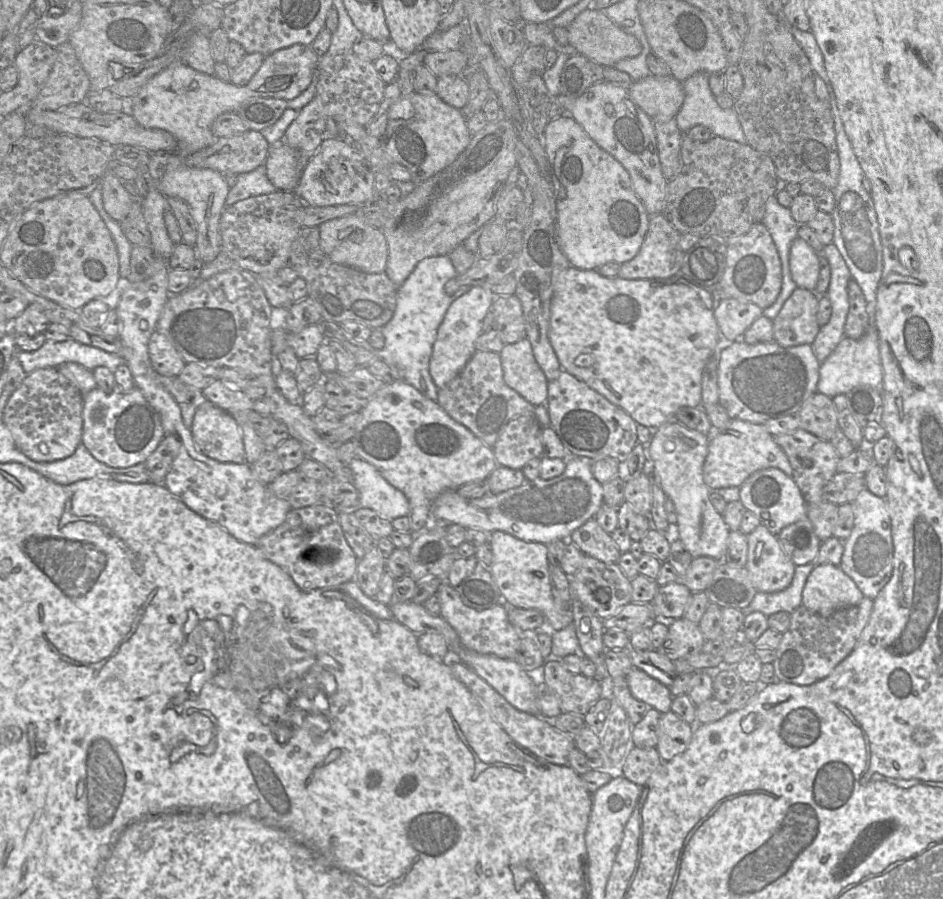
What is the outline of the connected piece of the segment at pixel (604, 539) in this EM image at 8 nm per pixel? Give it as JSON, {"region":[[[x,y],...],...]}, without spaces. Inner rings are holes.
{"region":[[[595,517],[574,530],[568,541],[574,543],[586,556],[604,563],[617,563],[622,553],[611,535],[600,527]]]}

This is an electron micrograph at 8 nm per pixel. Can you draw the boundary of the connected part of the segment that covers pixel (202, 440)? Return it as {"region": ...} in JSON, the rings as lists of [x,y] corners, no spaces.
{"region":[[[210,401],[196,409],[191,434],[204,456],[222,463],[245,463],[241,429],[226,411]]]}

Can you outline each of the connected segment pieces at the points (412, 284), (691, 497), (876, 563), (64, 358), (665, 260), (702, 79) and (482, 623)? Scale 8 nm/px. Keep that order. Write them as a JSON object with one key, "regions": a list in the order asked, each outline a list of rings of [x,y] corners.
{"regions":[[[[448,255],[428,257],[421,260],[408,278],[398,288],[396,309],[392,319],[382,327],[382,333],[385,339],[383,349],[379,350],[380,360],[400,373],[400,380],[412,385],[425,397],[437,401],[439,389],[432,380],[429,372],[429,363],[432,355],[433,345],[435,343],[437,332],[444,316],[454,299],[463,292],[469,290],[472,286],[462,286],[453,295],[445,292],[445,284],[450,279],[457,277],[458,274],[448,257]]],[[[676,420],[667,421],[655,432],[647,446],[652,479],[670,497],[676,507],[679,539],[693,558],[707,556],[724,562],[730,529],[723,516],[710,501],[710,491],[704,482],[703,465],[711,435],[691,430]]],[[[864,489],[854,500],[854,527],[844,542],[840,568],[855,582],[865,597],[874,600],[890,580],[893,571],[894,546],[891,519],[884,498]]],[[[71,338],[57,342],[48,341],[36,351],[17,351],[26,374],[47,367],[58,367],[67,362],[77,363],[91,371],[98,366],[104,366],[112,372],[123,362],[122,357],[102,349],[82,344]]],[[[663,214],[650,215],[649,227],[638,254],[629,262],[621,264],[618,277],[622,279],[669,279],[681,273],[685,252],[680,248],[680,233],[665,218]]],[[[698,72],[683,82],[685,99],[676,121],[679,129],[687,133],[695,125],[709,128],[713,136],[747,144],[741,123],[733,108],[719,106],[709,86],[709,74]]],[[[445,581],[441,583],[436,595],[438,595],[441,603],[440,616],[456,631],[465,648],[481,654],[495,655],[503,659],[515,659],[519,650],[519,631],[526,631],[516,629],[508,619],[508,608],[515,607],[508,607],[504,602],[501,602],[485,610],[471,608],[462,601],[458,592]]]]}

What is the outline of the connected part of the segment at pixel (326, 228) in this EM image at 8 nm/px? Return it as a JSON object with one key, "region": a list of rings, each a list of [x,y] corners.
{"region":[[[354,213],[329,220],[321,224],[319,230],[320,247],[332,262],[370,274],[385,271],[388,245],[383,232],[368,225]]]}

